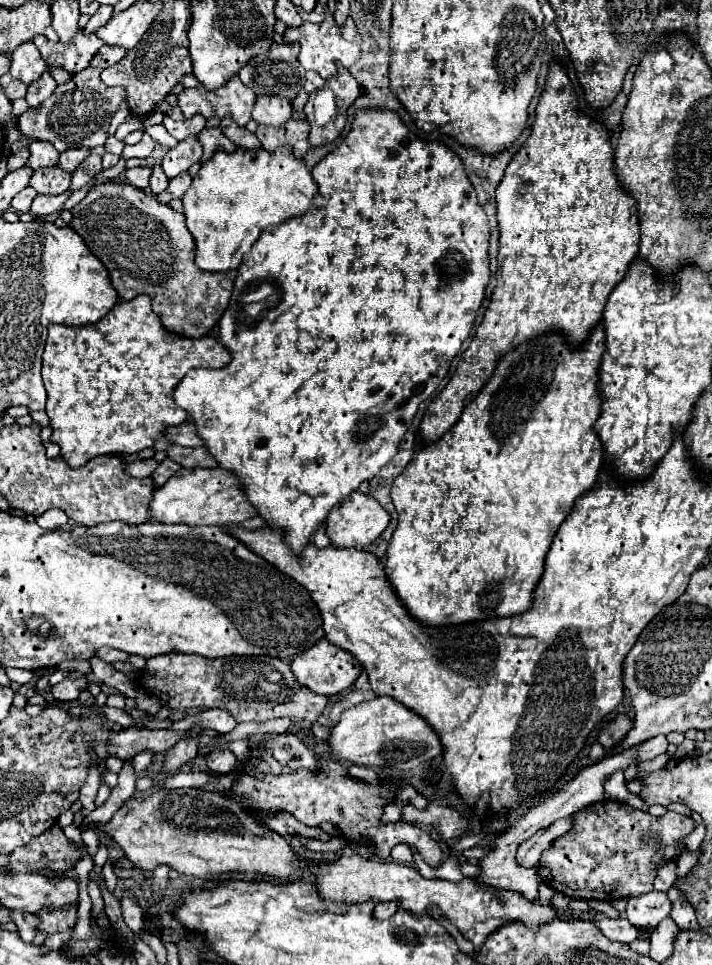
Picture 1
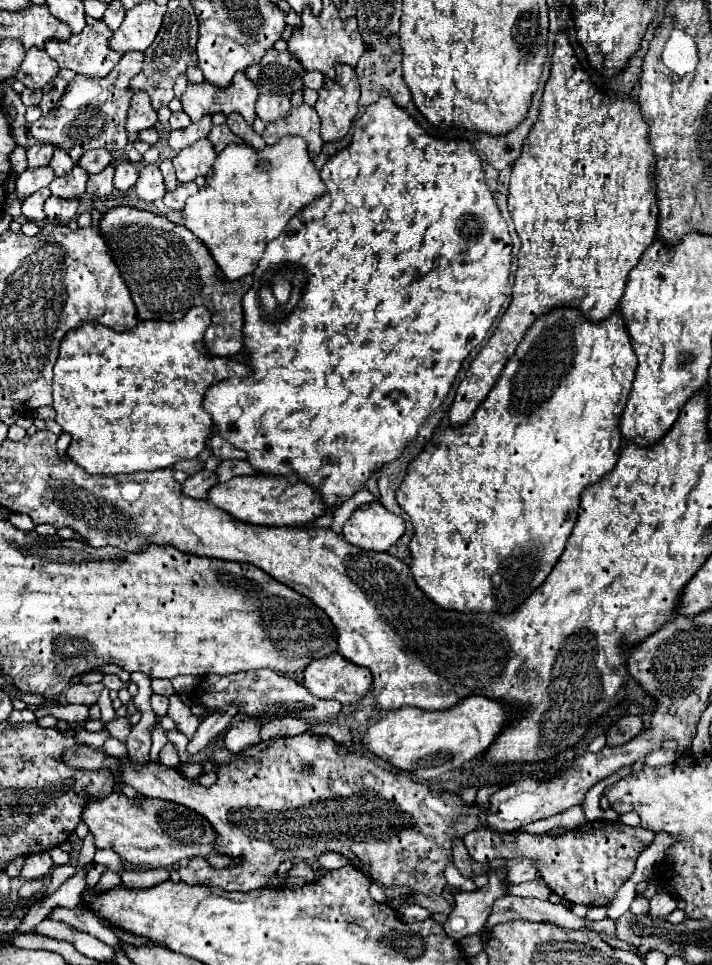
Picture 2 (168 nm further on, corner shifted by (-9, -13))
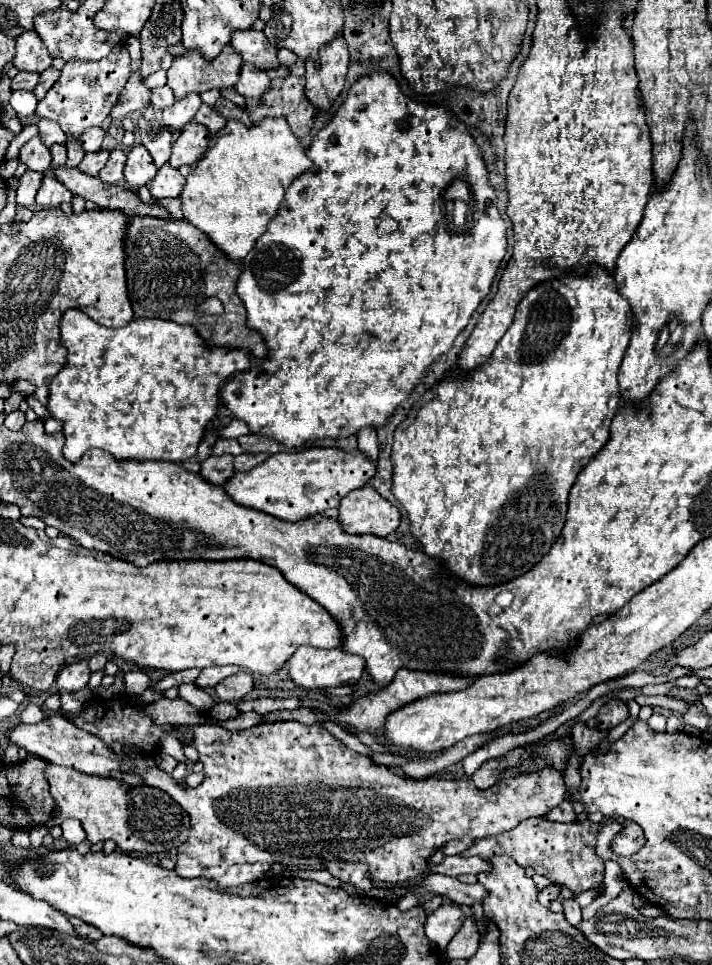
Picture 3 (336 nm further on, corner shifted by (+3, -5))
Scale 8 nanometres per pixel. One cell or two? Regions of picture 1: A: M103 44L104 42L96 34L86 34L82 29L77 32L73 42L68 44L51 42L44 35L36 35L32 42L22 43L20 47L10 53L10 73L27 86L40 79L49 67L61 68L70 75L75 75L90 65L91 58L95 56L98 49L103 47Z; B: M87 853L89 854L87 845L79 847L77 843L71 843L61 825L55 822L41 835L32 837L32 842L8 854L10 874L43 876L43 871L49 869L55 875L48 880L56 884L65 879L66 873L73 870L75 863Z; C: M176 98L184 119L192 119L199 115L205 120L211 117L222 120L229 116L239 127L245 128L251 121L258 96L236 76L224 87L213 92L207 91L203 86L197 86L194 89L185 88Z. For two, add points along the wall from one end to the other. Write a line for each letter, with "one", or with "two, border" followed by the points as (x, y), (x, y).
A: two, border (33, 42), (40, 55), (47, 68)
B: one
C: one

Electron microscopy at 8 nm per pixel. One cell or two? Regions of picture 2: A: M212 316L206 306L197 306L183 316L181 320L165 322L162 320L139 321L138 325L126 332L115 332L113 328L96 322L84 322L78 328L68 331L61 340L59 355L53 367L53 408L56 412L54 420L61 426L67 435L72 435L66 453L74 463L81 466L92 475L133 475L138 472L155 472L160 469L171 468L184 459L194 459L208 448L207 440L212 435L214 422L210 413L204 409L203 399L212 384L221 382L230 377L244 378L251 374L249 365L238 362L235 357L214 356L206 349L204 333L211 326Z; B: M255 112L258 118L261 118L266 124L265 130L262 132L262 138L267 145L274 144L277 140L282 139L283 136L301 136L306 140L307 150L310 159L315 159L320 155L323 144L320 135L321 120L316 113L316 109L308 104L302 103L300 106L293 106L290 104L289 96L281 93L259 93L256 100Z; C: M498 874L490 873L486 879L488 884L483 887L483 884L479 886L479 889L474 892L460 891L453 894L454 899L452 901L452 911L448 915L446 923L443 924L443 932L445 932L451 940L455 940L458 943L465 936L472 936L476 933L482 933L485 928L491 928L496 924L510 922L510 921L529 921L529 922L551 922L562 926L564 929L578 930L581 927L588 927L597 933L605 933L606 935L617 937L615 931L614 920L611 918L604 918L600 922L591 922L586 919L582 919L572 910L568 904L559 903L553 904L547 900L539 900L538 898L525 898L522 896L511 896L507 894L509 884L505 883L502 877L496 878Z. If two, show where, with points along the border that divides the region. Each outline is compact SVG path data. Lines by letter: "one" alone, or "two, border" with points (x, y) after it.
A: one
B: two, border (292, 105), (285, 116), (266, 123)
C: two, border (507, 894), (499, 896), (491, 904), (487, 921), (488, 927)

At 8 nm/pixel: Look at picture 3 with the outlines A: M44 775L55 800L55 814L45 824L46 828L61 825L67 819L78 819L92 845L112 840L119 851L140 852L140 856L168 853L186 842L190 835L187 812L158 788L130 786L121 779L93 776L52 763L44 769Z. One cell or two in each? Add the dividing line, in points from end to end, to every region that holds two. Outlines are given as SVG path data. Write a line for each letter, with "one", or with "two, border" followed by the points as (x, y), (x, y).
A: one

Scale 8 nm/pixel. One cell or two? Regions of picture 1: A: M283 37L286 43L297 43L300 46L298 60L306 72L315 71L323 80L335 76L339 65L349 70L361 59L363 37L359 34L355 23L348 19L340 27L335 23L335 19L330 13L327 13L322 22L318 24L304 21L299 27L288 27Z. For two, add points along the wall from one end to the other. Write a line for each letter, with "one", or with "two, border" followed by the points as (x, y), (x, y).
A: one

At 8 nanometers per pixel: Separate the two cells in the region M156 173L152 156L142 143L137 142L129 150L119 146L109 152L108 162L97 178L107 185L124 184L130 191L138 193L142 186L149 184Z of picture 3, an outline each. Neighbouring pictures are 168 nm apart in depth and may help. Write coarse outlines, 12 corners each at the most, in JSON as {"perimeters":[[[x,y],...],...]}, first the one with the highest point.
{"perimeters":[[[142,143],[127,150],[124,186],[138,193],[157,173]],[[116,147],[97,178],[107,185],[124,184],[127,150]]]}

